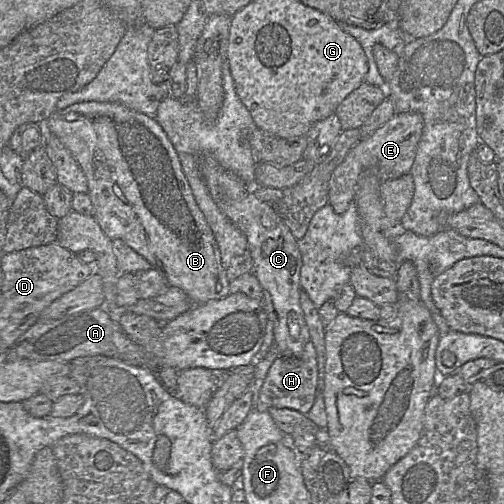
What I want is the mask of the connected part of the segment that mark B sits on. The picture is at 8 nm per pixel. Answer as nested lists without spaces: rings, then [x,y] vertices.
[[[95,101],[81,102],[72,104],[61,110],[57,109],[45,121],[44,130],[46,133],[51,133],[59,139],[59,141],[77,161],[86,176],[88,184],[87,194],[93,206],[92,217],[96,220],[103,233],[109,239],[112,241],[120,240],[141,255],[150,263],[152,268],[155,268],[164,276],[169,287],[177,287],[181,289],[189,297],[193,305],[203,304],[211,300],[222,299],[230,293],[230,281],[226,277],[226,269],[224,269],[221,264],[220,251],[213,232],[196,204],[174,146],[154,116],[137,112],[120,103]]]

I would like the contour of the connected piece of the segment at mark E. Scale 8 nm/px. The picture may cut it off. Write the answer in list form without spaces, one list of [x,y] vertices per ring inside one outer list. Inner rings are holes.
[[[397,113],[372,135],[362,138],[355,144],[330,178],[328,203],[334,211],[344,213],[350,203],[354,202],[358,178],[364,170],[377,169],[377,177],[382,182],[409,173],[415,160],[423,127],[424,120],[420,113]]]

